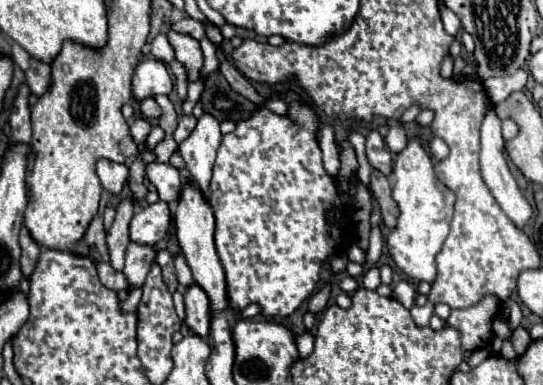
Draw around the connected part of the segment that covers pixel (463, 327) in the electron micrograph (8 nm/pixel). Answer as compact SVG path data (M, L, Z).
M484 295L476 307L454 309L446 319L448 327L454 327L462 339L462 353L470 357L476 349L488 347L494 337L492 321L500 311L500 299L496 295Z

